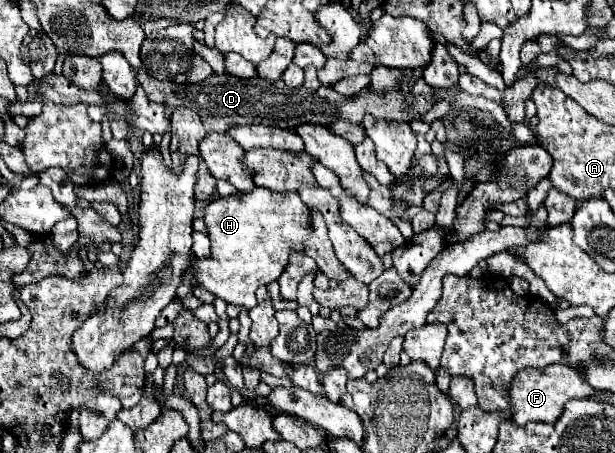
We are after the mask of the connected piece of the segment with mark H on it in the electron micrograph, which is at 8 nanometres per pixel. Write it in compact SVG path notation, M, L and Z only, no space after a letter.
M254 187L252 193L234 193L230 197L216 197L208 203L206 215L204 215L206 231L212 243L212 253L210 257L194 257L190 259L190 265L186 271L182 271L182 283L186 281L186 275L190 275L190 285L192 287L202 287L210 291L214 297L234 303L234 305L244 305L246 309L252 309L258 305L256 301L256 289L260 285L268 285L280 277L284 267L288 265L290 251L302 251L304 241L310 237L312 227L310 227L310 217L306 205L300 201L298 193L276 193L264 187Z

